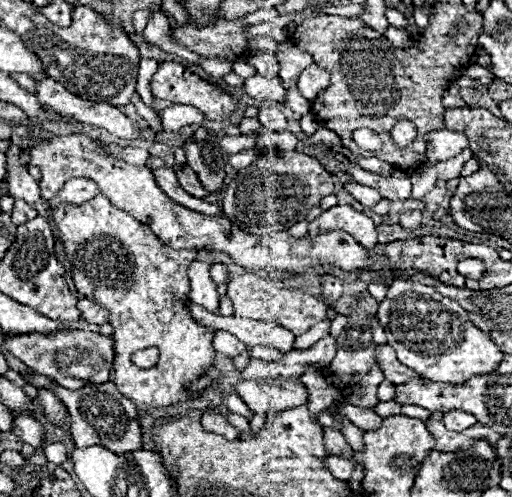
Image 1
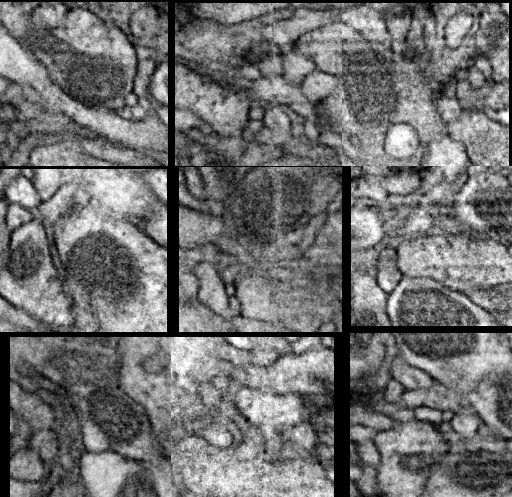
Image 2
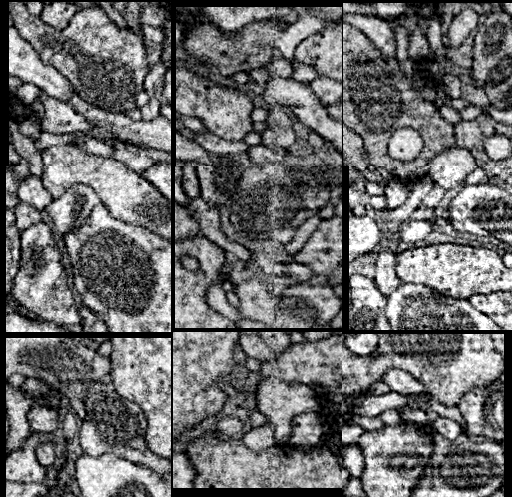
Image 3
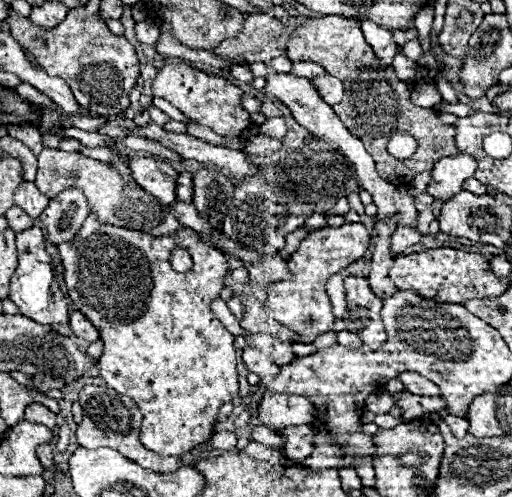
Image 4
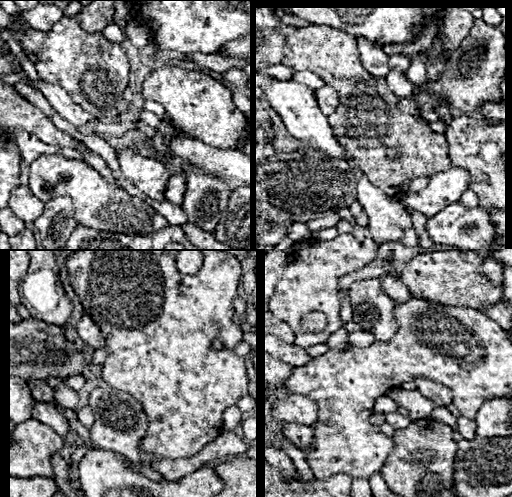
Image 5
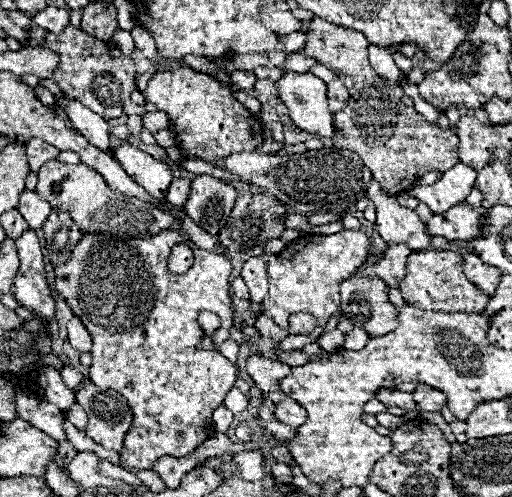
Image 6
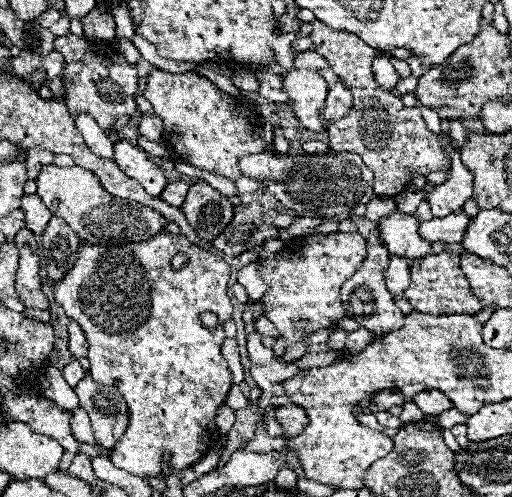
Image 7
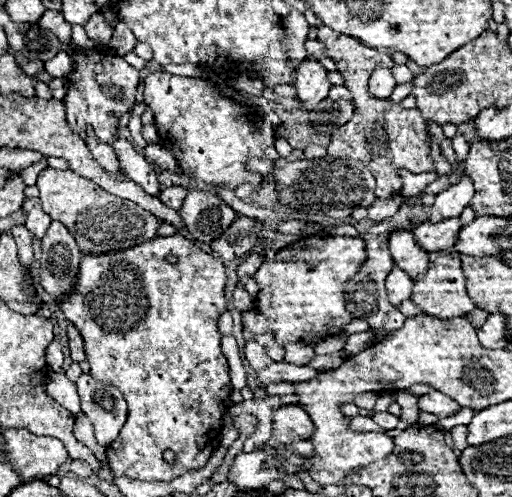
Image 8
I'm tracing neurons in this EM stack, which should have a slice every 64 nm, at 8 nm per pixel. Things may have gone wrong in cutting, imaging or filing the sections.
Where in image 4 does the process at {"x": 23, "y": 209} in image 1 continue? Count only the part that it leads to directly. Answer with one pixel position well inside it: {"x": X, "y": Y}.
{"x": 18, "y": 222}

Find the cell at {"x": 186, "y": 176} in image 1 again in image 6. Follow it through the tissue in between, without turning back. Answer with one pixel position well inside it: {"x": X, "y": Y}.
{"x": 180, "y": 190}

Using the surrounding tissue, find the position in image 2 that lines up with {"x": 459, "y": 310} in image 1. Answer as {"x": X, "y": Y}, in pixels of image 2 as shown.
{"x": 468, "y": 304}

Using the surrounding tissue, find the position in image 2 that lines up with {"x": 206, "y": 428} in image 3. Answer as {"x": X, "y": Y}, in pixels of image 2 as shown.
{"x": 197, "y": 442}

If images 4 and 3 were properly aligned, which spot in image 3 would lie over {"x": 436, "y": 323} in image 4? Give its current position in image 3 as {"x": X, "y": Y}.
{"x": 443, "y": 321}

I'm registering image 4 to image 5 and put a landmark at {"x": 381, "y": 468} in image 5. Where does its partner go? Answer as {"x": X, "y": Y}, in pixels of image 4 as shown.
{"x": 372, "y": 468}

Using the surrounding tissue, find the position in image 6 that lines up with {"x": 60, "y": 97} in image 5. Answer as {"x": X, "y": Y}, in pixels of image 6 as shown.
{"x": 66, "y": 97}

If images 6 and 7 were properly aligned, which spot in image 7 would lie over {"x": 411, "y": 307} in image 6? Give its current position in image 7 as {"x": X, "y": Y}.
{"x": 411, "y": 307}

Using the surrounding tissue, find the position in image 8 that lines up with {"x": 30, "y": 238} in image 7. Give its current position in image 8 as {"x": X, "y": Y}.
{"x": 30, "y": 238}

